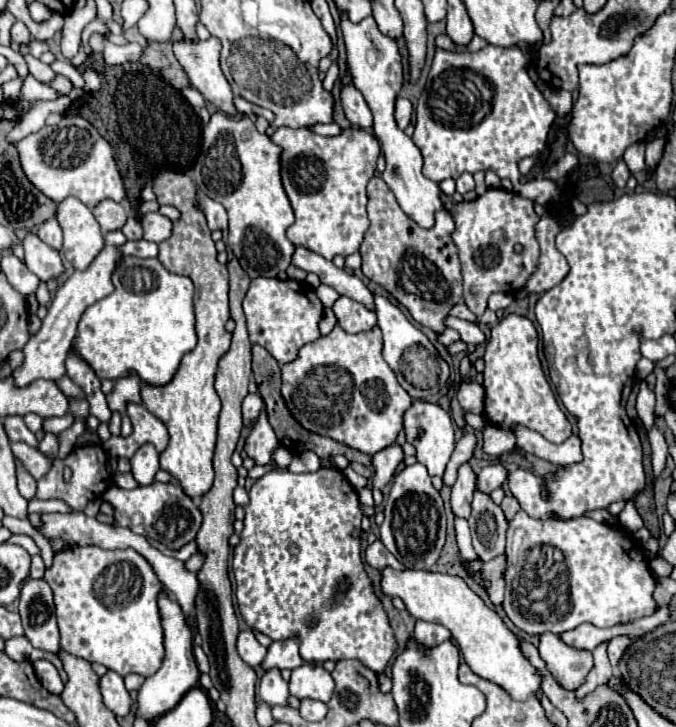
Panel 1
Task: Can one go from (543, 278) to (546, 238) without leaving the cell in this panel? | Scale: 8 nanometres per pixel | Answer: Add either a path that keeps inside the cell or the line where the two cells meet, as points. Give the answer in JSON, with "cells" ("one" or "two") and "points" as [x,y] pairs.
{"cells":"one","points":[[554,260]]}

